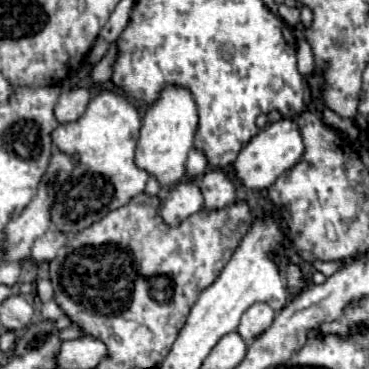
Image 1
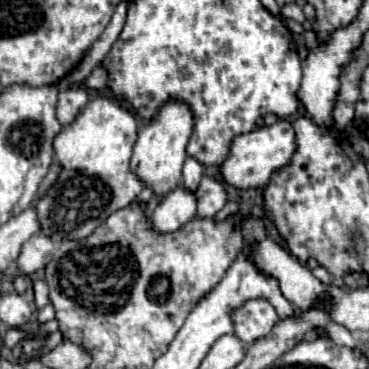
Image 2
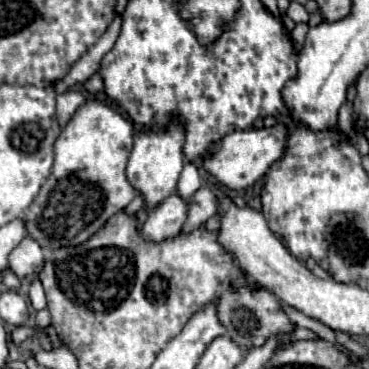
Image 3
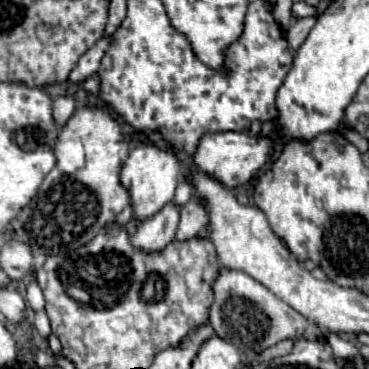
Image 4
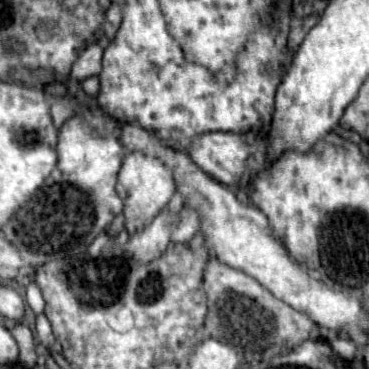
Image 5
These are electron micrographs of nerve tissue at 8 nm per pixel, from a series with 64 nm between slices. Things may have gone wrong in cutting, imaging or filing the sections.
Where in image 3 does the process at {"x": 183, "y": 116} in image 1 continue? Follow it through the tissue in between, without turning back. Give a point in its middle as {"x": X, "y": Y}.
{"x": 156, "y": 161}

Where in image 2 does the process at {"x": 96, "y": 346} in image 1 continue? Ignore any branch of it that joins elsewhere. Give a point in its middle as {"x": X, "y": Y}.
{"x": 70, "y": 359}

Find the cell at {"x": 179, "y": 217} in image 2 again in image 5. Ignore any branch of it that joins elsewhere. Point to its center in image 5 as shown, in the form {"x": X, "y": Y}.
{"x": 147, "y": 248}

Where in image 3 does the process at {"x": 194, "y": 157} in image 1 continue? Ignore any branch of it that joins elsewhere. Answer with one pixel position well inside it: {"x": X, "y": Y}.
{"x": 190, "y": 182}

